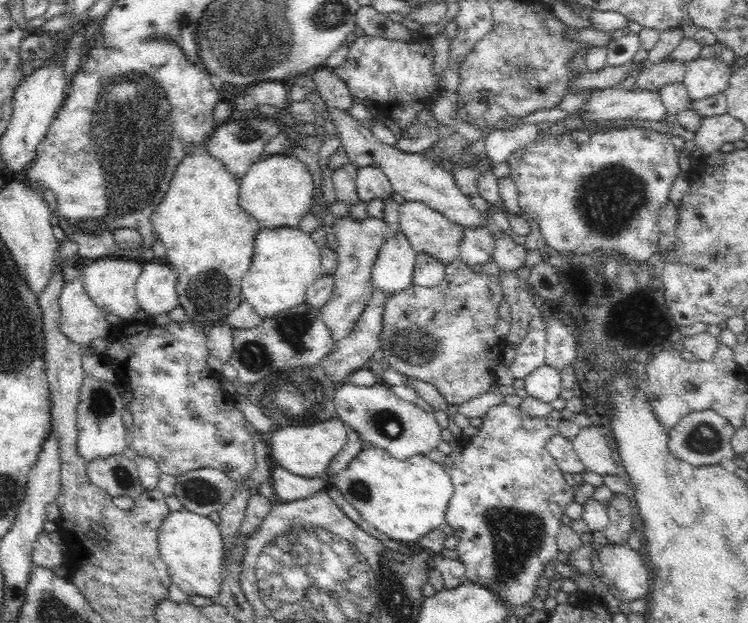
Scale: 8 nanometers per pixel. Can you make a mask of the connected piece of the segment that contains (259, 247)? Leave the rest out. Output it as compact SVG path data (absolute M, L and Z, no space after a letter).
M298 227L260 228L253 243L251 261L241 280L242 301L248 302L262 319L305 303L306 289L322 276L321 250L311 235Z

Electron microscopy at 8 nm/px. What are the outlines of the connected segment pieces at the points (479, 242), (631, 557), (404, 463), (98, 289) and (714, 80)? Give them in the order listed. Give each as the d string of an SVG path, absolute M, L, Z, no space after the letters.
M486 227L467 228L460 244L459 258L472 267L474 264L485 264L493 256L495 236Z
M604 545L598 553L602 574L616 587L624 603L644 599L649 594L645 562L629 546Z
M375 447L361 450L331 486L340 490L344 500L356 508L368 524L388 538L411 546L445 523L446 508L454 494L452 479L443 464L434 462L425 454L397 460Z
M114 257L95 259L79 270L79 277L82 278L82 288L98 309L117 316L120 321L130 320L140 311L134 287L141 268L142 261L126 261Z
M713 58L690 61L686 66L684 85L691 100L702 100L726 90L732 67Z

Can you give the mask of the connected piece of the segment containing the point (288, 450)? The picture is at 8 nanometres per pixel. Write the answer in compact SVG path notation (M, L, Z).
M327 419L314 426L286 426L270 434L269 448L272 449L271 461L274 465L285 468L299 477L317 477L325 473L332 461L349 444L348 429L345 422Z

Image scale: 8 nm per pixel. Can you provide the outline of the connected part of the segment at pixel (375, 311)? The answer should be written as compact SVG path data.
M374 290L370 301L355 328L346 339L343 339L335 348L335 352L330 359L323 358L323 370L327 372L327 377L331 378L338 386L346 382L350 374L358 369L366 367L367 360L374 355L376 350L381 347L381 337L383 334L383 317L385 312L385 305L389 300L388 293Z

